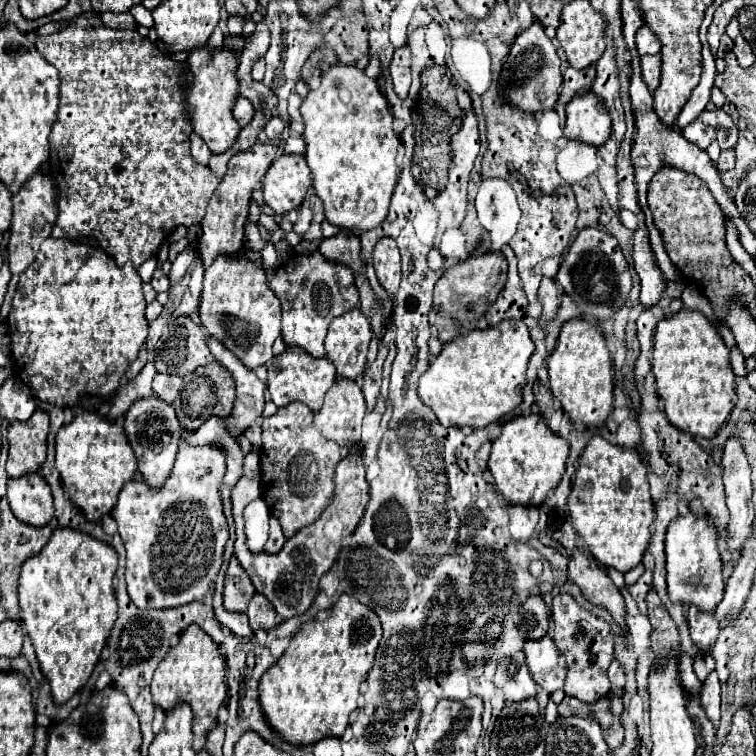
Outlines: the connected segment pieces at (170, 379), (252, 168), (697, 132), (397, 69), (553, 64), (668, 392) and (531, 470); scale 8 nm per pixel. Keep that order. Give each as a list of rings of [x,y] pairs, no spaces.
[[[157,373],[153,377],[153,391],[159,399],[167,401],[167,403],[173,403],[177,393],[181,389],[181,379],[175,377],[175,375],[163,375],[163,373]]]
[[[255,143],[249,151],[243,151],[231,157],[227,165],[227,173],[221,179],[219,187],[215,189],[207,205],[207,215],[201,221],[201,237],[197,245],[199,245],[199,257],[203,261],[203,267],[209,267],[219,255],[233,257],[243,249],[243,229],[249,215],[251,193],[257,187],[257,183],[261,183],[269,165],[277,157],[277,151],[279,147],[273,143],[263,143],[263,145]]]
[[[695,119],[693,123],[689,123],[689,125],[681,131],[681,135],[683,135],[687,141],[699,145],[701,149],[707,149],[709,143],[715,139],[715,131],[713,131],[713,127],[703,125],[699,119]]]
[[[399,47],[393,53],[391,65],[389,65],[389,73],[393,79],[393,87],[395,93],[405,99],[411,87],[411,51],[409,47]]]
[[[533,23],[529,25],[525,31],[521,31],[517,35],[517,39],[513,41],[511,45],[511,51],[507,55],[507,63],[503,65],[503,71],[501,71],[501,85],[503,85],[503,91],[507,95],[507,99],[517,105],[521,111],[527,111],[527,113],[537,113],[537,111],[547,111],[547,109],[553,109],[557,99],[559,99],[559,89],[561,89],[561,83],[563,83],[563,77],[561,77],[561,69],[559,69],[561,61],[555,53],[555,47],[551,43],[551,39],[545,35],[545,29],[541,23]]]
[[[681,309],[679,313],[657,323],[653,343],[655,343],[653,345],[653,373],[657,379],[657,395],[665,403],[665,413],[667,413],[669,421],[677,429],[687,431],[691,435],[713,437],[717,433],[717,429],[729,419],[729,415],[737,403],[735,373],[731,369],[729,349],[725,347],[721,335],[717,335],[715,323],[705,319],[705,315],[701,315],[699,311]]]
[[[543,415],[515,417],[507,421],[501,435],[493,441],[489,455],[489,471],[497,491],[515,505],[541,505],[547,493],[559,485],[565,473],[565,461],[569,455],[569,443],[555,435],[545,423]]]

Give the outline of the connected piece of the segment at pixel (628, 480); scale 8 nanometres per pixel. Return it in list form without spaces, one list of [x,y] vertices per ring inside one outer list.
[[[599,435],[591,437],[579,463],[569,495],[573,527],[597,561],[627,573],[643,559],[651,539],[653,501],[649,495],[647,467],[635,449],[623,449]]]

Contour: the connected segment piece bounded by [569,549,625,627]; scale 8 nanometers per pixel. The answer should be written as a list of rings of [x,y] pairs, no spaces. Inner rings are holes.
[[[573,551],[569,557],[569,581],[579,585],[585,599],[593,605],[603,605],[609,609],[613,619],[623,627],[625,625],[625,601],[621,591],[609,579],[607,571],[589,557],[585,551]]]

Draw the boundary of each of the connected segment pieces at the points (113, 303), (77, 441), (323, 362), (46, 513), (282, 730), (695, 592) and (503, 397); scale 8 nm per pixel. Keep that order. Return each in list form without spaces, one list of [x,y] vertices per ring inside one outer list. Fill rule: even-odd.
[[[51,238],[41,244],[35,261],[21,273],[7,319],[15,365],[19,367],[17,375],[25,385],[31,385],[31,393],[37,399],[59,407],[75,407],[81,395],[109,399],[117,391],[125,369],[137,359],[139,349],[147,339],[145,299],[141,285],[143,281],[131,263],[119,269],[99,247],[75,245],[67,239]]]
[[[89,411],[77,415],[69,425],[59,429],[55,465],[69,499],[89,521],[101,521],[103,515],[111,513],[121,487],[137,473],[137,459],[121,423],[109,423]]]
[[[297,347],[285,349],[269,365],[269,383],[267,383],[267,389],[269,389],[271,399],[273,399],[273,403],[277,407],[289,405],[291,401],[301,401],[313,413],[317,413],[323,407],[325,393],[329,391],[329,387],[333,383],[335,383],[335,367],[333,367],[333,363],[329,359],[325,359],[325,357],[323,359],[315,359],[307,351],[297,349]]]
[[[39,473],[9,479],[7,497],[13,515],[33,527],[45,527],[53,517],[51,489]]]
[[[341,595],[325,621],[307,621],[291,639],[289,649],[261,677],[259,701],[269,725],[291,745],[313,745],[325,737],[341,737],[349,725],[349,715],[357,709],[359,685],[373,667],[375,651],[381,641],[377,615],[351,595]]]
[[[689,511],[689,515],[679,515],[669,523],[667,535],[665,535],[665,555],[667,555],[667,591],[671,601],[681,601],[681,603],[691,603],[697,605],[701,611],[715,611],[719,601],[723,599],[723,589],[725,581],[721,575],[721,551],[719,551],[719,533],[717,527],[711,523],[707,515],[697,517],[695,513]]]
[[[501,321],[499,325],[487,329],[473,329],[443,345],[443,351],[419,379],[419,397],[427,407],[433,409],[443,427],[463,427],[463,425],[475,429],[487,427],[493,421],[501,419],[505,413],[511,413],[523,401],[525,371],[533,351],[535,345],[523,321]]]

